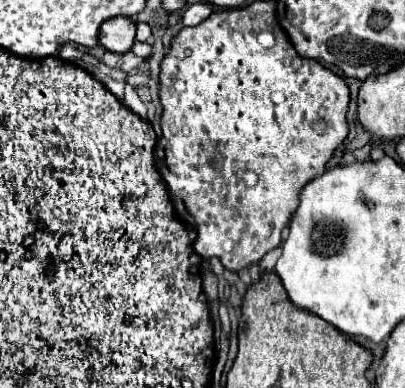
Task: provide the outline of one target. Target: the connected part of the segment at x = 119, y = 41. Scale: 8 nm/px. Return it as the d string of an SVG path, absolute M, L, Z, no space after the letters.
M114 17L100 27L100 45L112 53L128 53L136 41L136 23L128 17Z

